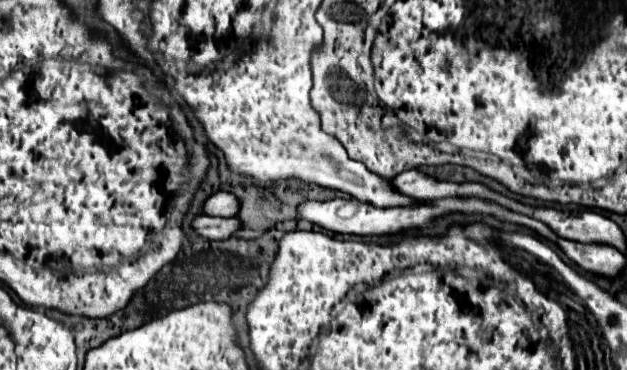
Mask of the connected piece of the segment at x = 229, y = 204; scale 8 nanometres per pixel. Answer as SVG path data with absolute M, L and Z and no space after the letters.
M230 192L210 194L202 202L202 212L208 214L208 216L224 216L224 218L230 218L230 216L236 216L236 208L238 208L238 200Z

